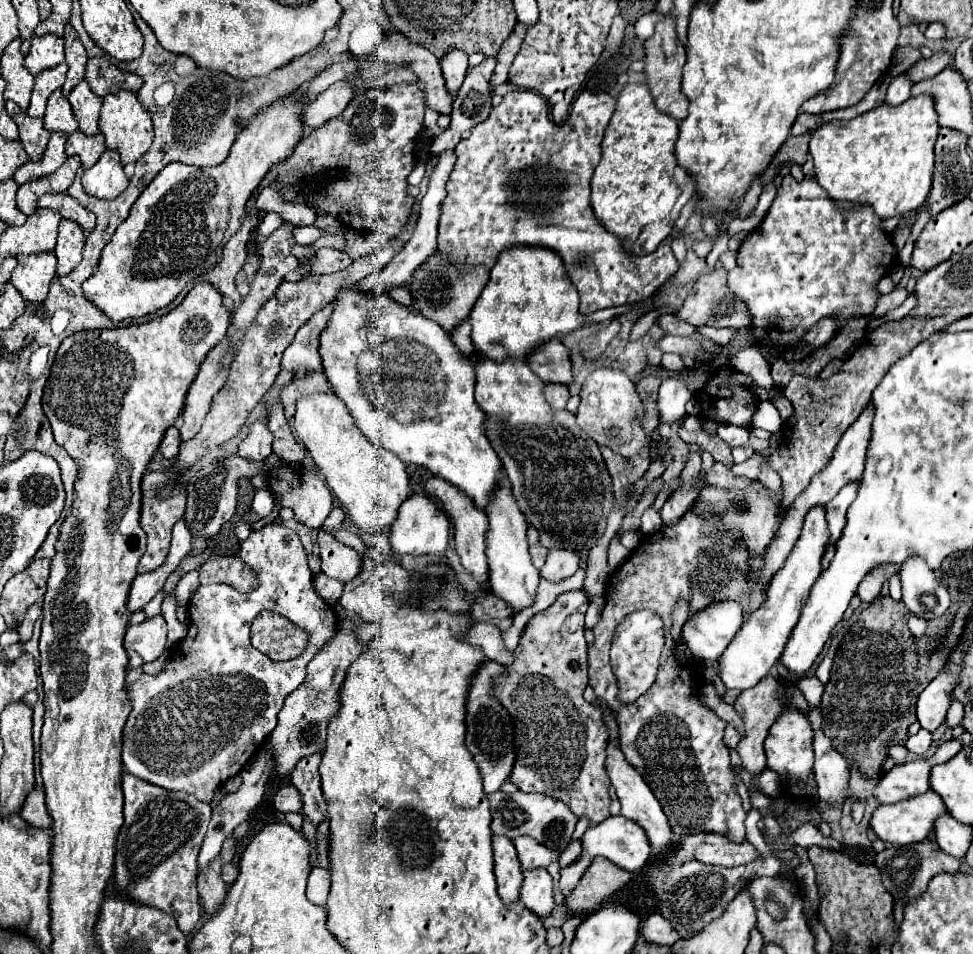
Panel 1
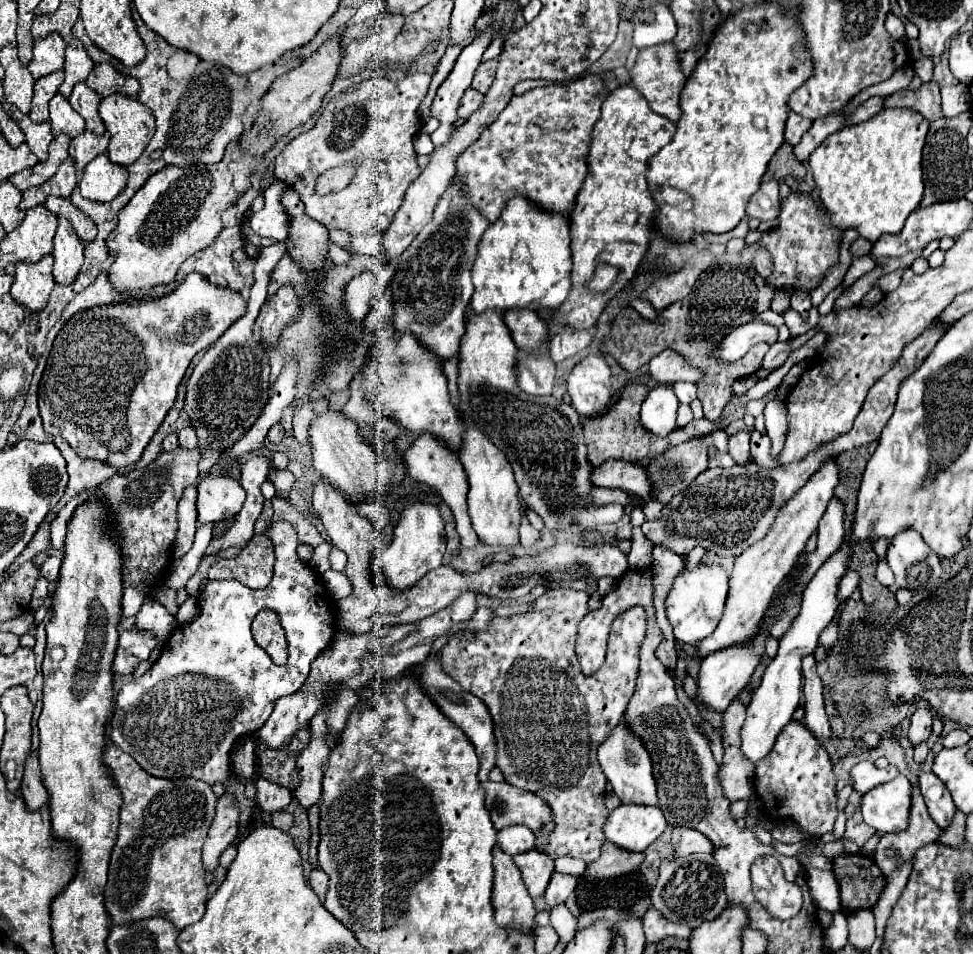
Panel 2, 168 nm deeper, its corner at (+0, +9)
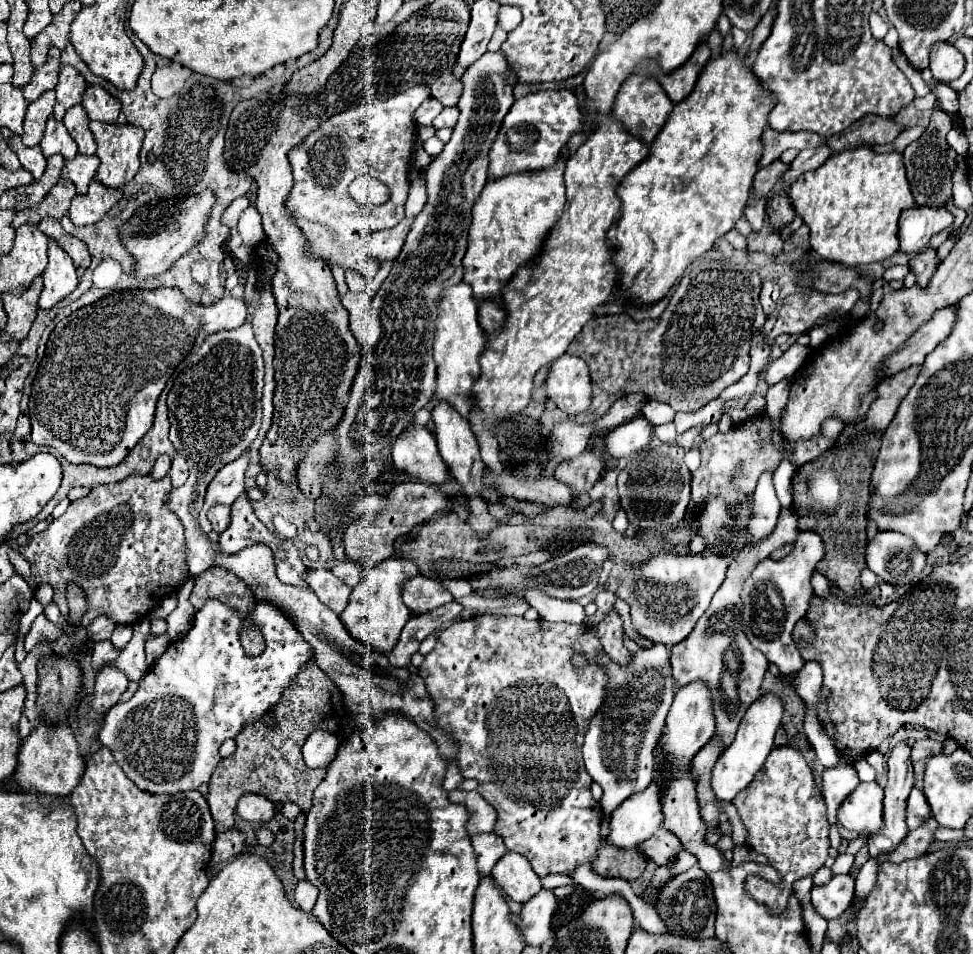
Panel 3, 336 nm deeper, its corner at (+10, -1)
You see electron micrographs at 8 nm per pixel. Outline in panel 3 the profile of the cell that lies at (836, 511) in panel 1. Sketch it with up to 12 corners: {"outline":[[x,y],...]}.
{"outline":[[803,531],[743,583],[741,621],[781,675],[803,667],[791,633],[825,555]]}

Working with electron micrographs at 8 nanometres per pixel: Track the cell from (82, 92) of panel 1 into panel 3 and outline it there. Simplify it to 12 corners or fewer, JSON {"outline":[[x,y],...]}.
{"outline":[[81,105],[65,113],[63,125],[81,155],[95,155],[89,117]]}

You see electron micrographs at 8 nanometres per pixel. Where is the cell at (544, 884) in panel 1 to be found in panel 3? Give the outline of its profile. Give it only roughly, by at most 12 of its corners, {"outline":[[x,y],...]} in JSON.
{"outline":[[507,851],[491,871],[515,903],[541,891],[529,861]]}

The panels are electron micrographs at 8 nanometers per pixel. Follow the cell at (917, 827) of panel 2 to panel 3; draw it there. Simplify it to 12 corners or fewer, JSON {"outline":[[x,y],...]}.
{"outline":[[909,745],[887,759],[883,827],[869,835],[869,855],[891,853],[905,827],[913,789]]}

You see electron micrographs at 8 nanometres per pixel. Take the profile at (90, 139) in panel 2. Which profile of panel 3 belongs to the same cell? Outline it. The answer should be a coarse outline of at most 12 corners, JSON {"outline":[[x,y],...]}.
{"outline":[[77,155],[67,161],[61,177],[87,193],[95,179],[99,157]]}

